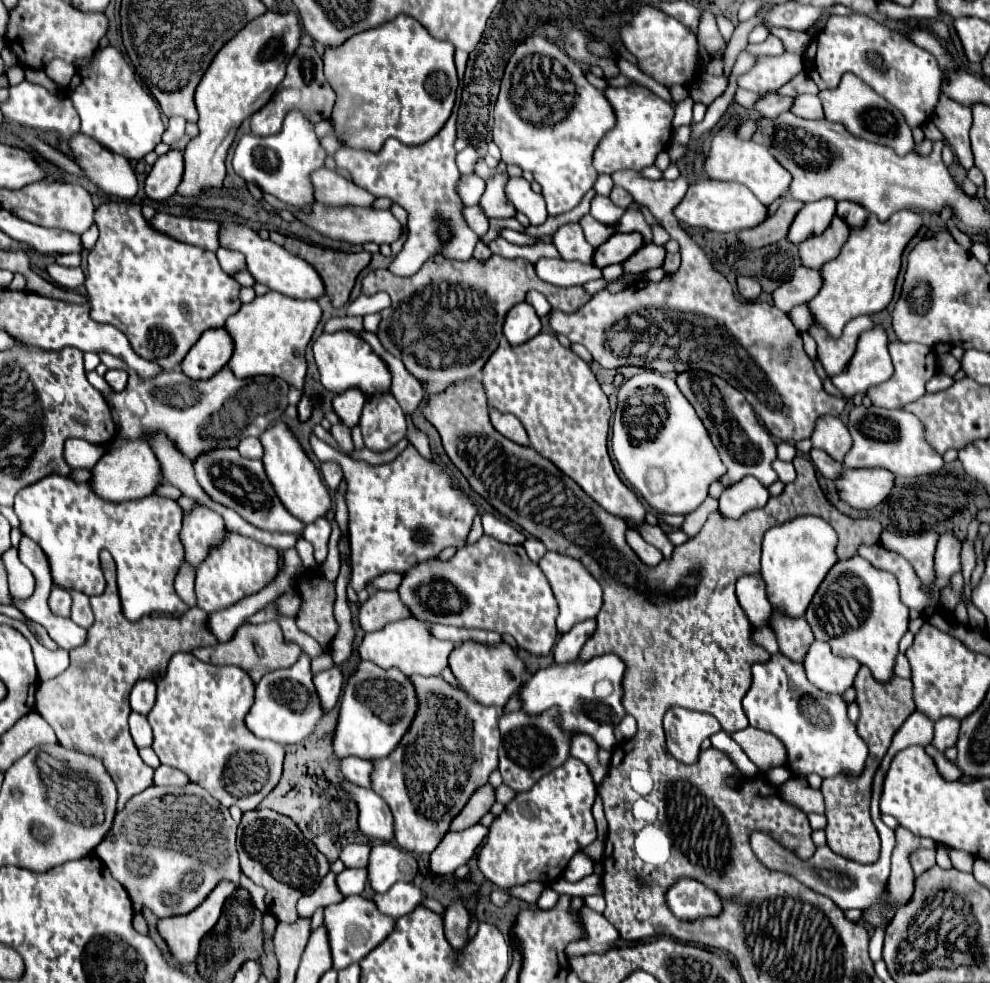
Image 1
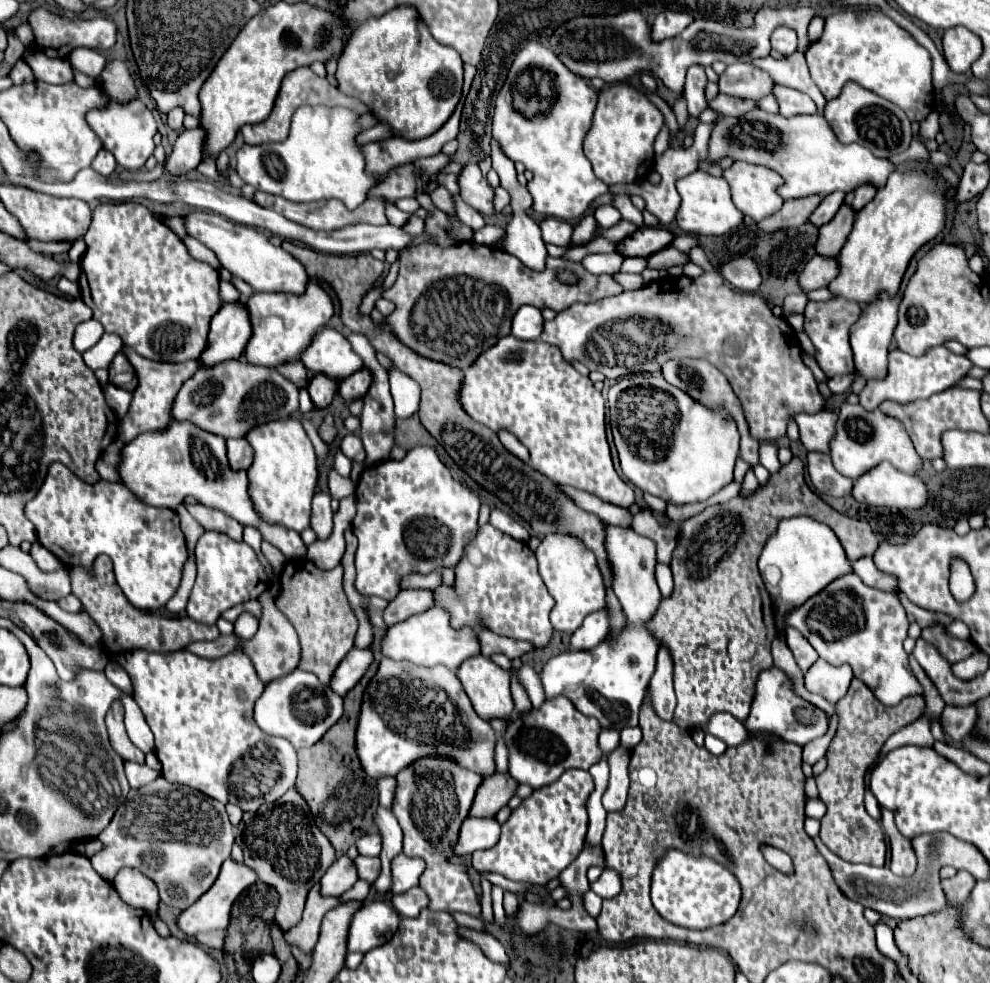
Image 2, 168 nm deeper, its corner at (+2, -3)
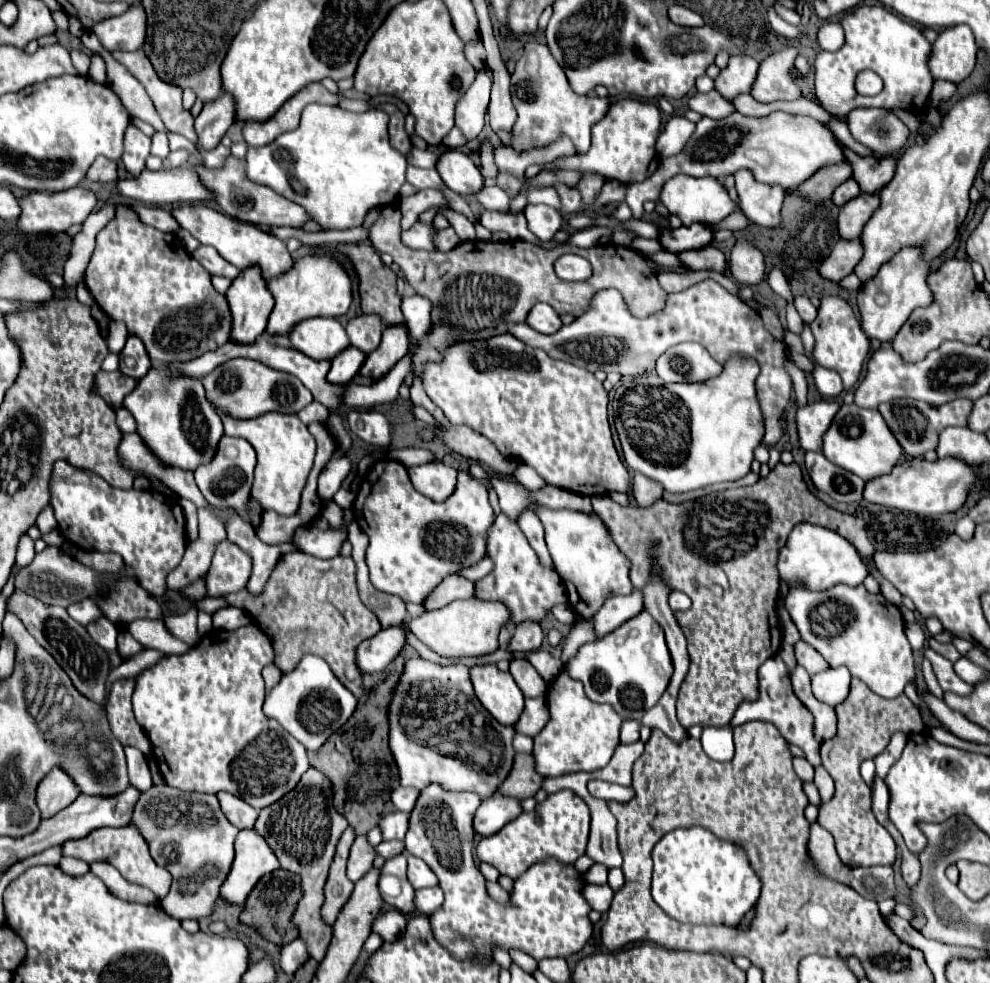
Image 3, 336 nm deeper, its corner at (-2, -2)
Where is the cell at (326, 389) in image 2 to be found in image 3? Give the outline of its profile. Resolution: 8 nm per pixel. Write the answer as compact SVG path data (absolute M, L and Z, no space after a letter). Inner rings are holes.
M350 346L350 350L346 350L346 354L338 354L338 358L332 360L332 366L330 366L330 372L328 372L326 380L330 384L346 384L346 382L350 382L358 374L364 358L366 356L360 350Z

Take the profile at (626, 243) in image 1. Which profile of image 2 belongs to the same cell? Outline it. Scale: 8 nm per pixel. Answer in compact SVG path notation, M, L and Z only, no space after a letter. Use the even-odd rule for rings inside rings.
M640 227L636 233L626 237L620 245L624 257L648 257L660 249L666 249L674 241L674 235L664 227Z

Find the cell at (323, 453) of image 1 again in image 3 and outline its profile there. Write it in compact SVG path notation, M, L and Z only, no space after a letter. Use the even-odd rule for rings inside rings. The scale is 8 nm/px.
M380 458L376 460L368 472L360 480L360 490L356 494L352 514L358 526L368 534L370 544L366 550L366 564L370 570L370 582L386 592L400 596L404 602L422 602L426 594L438 586L446 576L472 566L474 562L484 558L484 542L486 530L490 522L494 522L492 506L488 504L488 490L480 480L472 478L468 472L458 474L458 486L454 494L444 502L434 502L420 494L408 476L408 468L396 460Z

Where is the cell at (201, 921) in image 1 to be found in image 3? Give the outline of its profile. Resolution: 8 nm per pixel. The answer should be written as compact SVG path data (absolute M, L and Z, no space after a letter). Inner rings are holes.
M242 830L236 836L234 844L236 856L230 868L228 878L224 880L220 888L220 898L228 904L244 904L246 896L250 894L252 886L272 870L278 868L278 860L274 858L274 852L254 834L254 830Z

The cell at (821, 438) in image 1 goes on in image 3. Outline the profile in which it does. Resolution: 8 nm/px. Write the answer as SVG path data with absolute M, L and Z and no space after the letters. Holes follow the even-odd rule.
M820 400L814 404L806 404L804 408L798 408L796 422L798 422L798 436L800 446L804 450L822 450L822 438L826 430L832 424L832 418L840 410L840 404L834 400Z

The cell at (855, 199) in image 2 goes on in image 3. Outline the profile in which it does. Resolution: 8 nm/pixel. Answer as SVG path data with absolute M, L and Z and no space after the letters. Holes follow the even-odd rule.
M852 150L846 158L852 166L852 178L858 182L862 194L876 194L882 190L892 180L896 170L894 158L862 158Z

